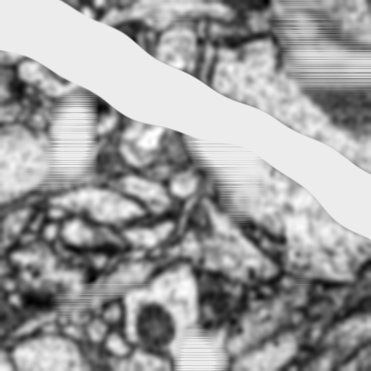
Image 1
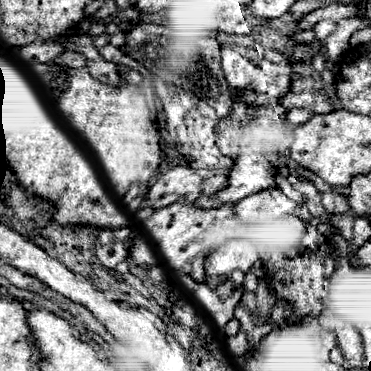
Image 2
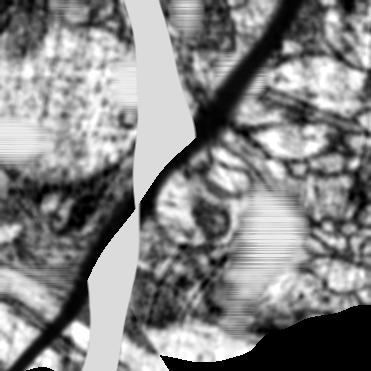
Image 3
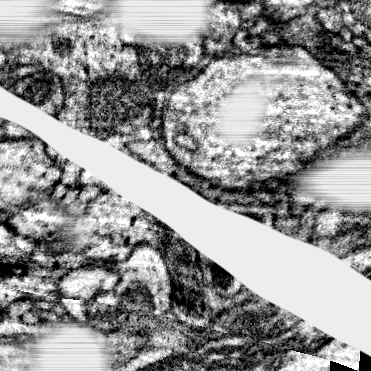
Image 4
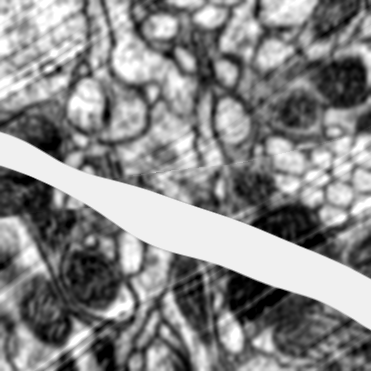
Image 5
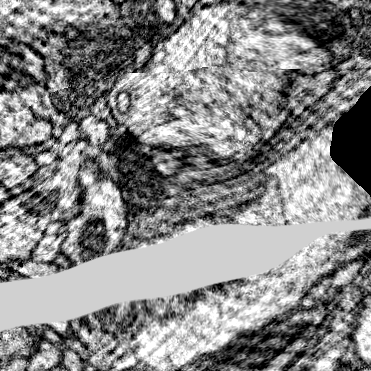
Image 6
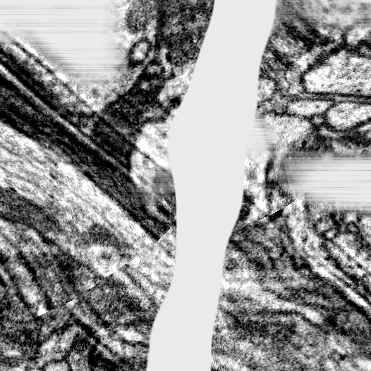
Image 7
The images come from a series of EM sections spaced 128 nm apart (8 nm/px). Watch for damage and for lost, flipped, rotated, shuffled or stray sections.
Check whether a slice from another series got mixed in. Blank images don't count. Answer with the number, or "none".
5

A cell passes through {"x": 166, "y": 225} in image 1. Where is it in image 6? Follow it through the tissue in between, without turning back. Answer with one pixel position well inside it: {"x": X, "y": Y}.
{"x": 47, "y": 248}

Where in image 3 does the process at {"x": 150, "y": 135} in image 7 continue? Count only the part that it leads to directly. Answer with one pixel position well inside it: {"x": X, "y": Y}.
{"x": 201, "y": 217}

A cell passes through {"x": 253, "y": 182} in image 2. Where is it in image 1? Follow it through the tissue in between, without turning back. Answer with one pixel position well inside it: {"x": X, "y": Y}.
{"x": 151, "y": 193}

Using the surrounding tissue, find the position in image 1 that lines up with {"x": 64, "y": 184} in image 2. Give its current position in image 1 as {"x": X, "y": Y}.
{"x": 315, "y": 237}

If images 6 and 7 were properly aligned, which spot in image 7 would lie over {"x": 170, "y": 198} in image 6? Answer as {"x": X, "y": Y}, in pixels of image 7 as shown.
{"x": 87, "y": 180}

